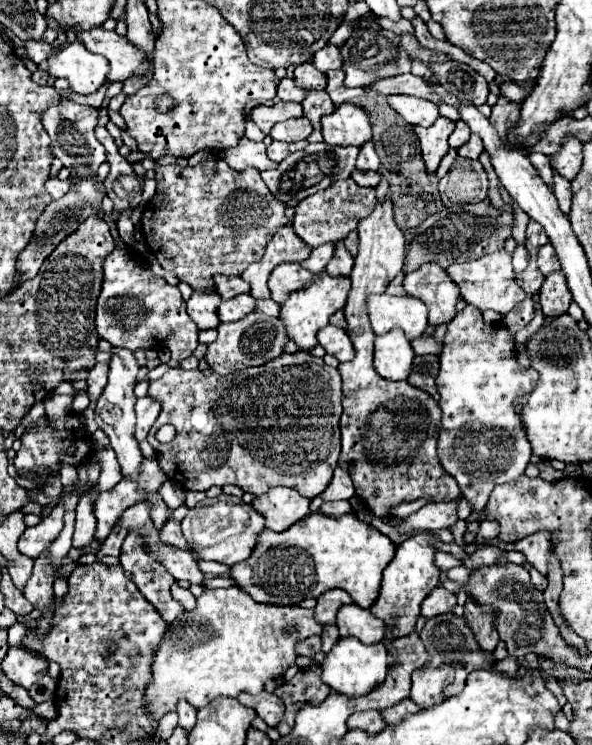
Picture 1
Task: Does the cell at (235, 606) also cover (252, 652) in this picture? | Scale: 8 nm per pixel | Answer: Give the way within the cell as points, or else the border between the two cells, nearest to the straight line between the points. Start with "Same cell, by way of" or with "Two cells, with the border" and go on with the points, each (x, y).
Same cell, by way of (236, 632)

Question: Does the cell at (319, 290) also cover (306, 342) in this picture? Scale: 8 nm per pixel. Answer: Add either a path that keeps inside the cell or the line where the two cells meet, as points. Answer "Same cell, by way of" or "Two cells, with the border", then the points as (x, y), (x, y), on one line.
Same cell, by way of (293, 328)

